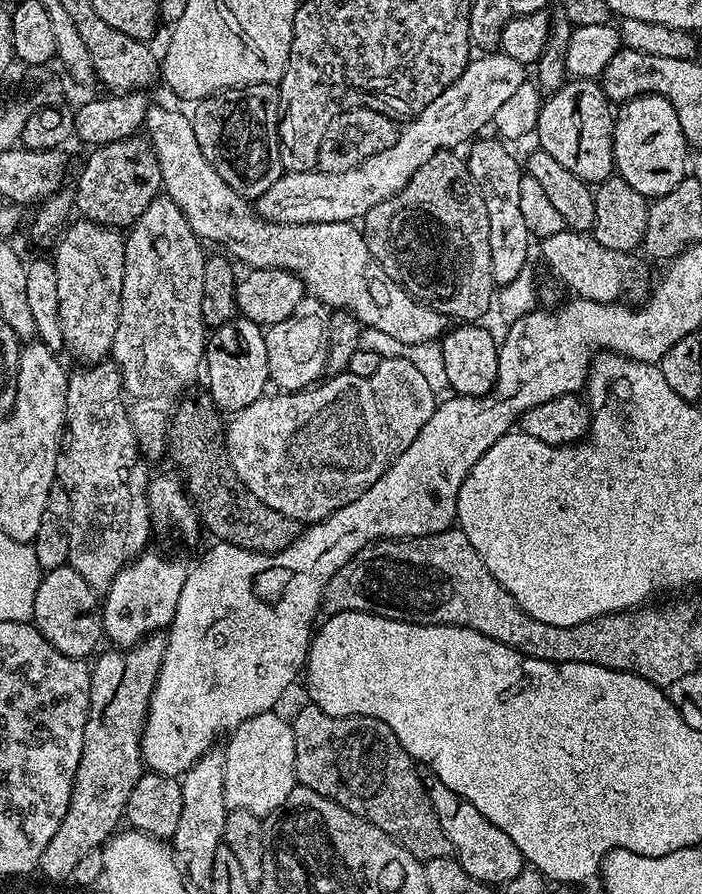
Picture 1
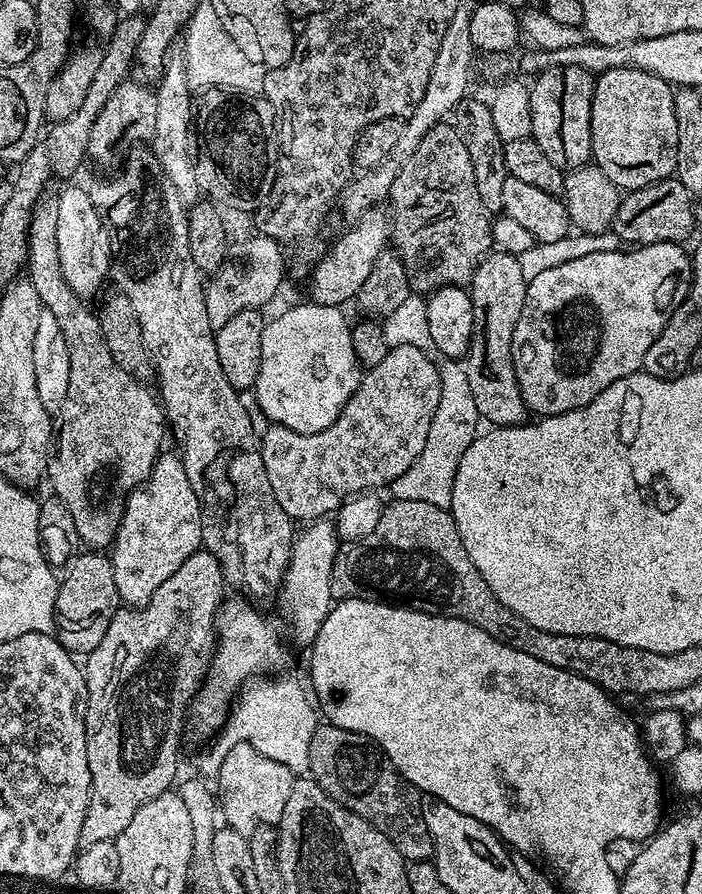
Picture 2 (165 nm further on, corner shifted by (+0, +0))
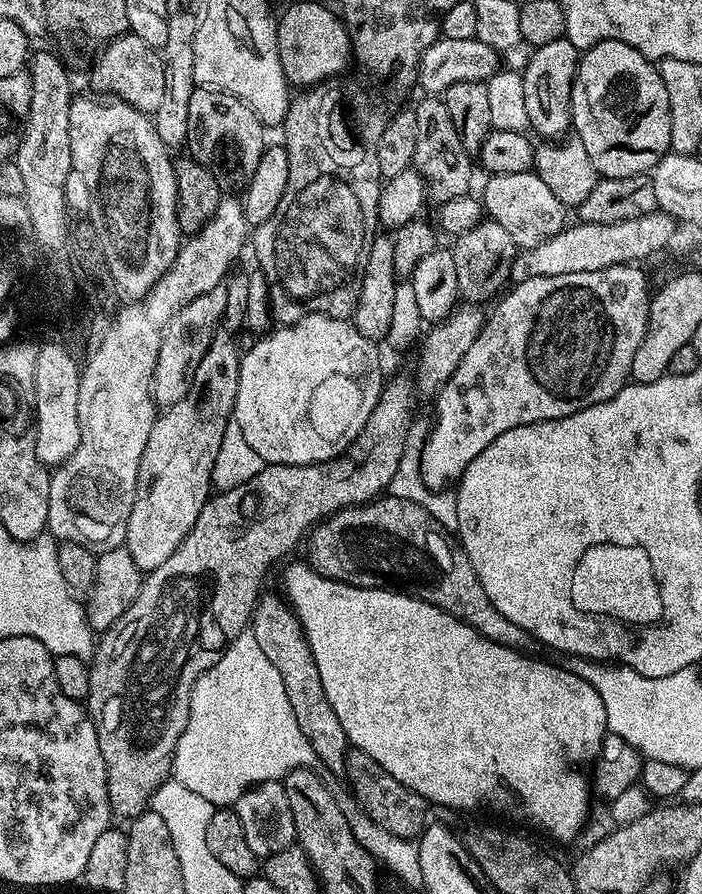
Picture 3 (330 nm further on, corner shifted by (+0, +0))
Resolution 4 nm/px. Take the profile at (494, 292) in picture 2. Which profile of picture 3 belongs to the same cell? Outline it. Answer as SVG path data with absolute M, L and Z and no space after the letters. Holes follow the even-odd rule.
M484 218L466 234L455 237L450 251L454 258L454 274L458 274L461 297L472 302L485 302L493 296L499 297L505 291L504 283L509 283L512 275L512 261L518 255L514 238L498 222Z

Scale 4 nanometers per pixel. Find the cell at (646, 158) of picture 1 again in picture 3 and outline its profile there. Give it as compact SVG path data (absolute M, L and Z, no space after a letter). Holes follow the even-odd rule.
M603 40L594 46L583 49L580 64L576 68L574 86L572 87L571 131L574 133L575 139L580 140L582 146L586 146L586 154L590 154L590 162L594 162L597 173L603 179L630 178L631 176L643 176L651 173L656 163L667 156L672 147L670 142L670 94L666 94L666 82L662 82L659 67L653 61L647 60L642 54L638 54L638 50L634 50L634 46L626 46L626 42Z

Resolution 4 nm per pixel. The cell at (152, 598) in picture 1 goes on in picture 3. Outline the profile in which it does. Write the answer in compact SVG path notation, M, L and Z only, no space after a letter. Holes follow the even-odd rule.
M228 330L217 331L202 362L198 362L198 370L194 370L194 382L186 398L182 398L182 402L172 408L161 411L150 430L150 438L146 438L146 450L142 450L142 462L138 466L136 497L130 518L126 522L126 538L123 543L141 573L153 572L158 566L162 566L162 562L166 562L166 558L170 558L170 554L174 554L174 550L178 550L186 534L190 534L194 522L198 522L202 506L210 499L214 488L212 471L228 429L228 421L233 419L236 410L242 352L241 349L236 349L236 340L231 335L235 336Z

